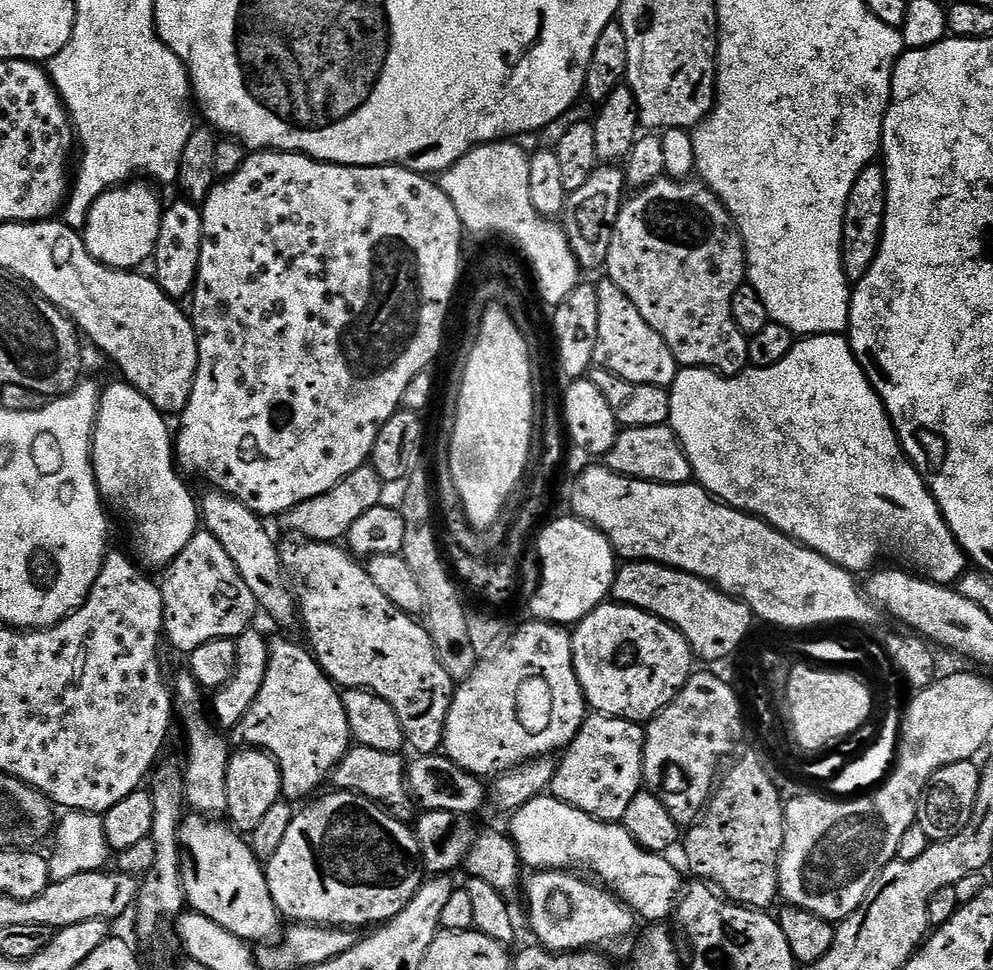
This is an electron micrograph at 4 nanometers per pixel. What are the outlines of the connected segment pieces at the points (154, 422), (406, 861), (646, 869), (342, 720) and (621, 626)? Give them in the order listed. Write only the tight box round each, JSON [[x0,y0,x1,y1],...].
[[92,383,202,570],[266,790,426,930],[510,794,682,922],[234,640,353,802],[572,604,694,721]]

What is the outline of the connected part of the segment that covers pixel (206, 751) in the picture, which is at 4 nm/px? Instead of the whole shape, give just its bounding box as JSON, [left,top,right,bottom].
[174,670,230,818]

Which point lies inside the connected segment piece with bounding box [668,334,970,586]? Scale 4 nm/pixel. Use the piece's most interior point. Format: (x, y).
(806, 445)

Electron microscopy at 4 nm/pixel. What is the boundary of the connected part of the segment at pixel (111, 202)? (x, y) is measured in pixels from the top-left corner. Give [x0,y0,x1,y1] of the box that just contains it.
[82,182,162,270]

